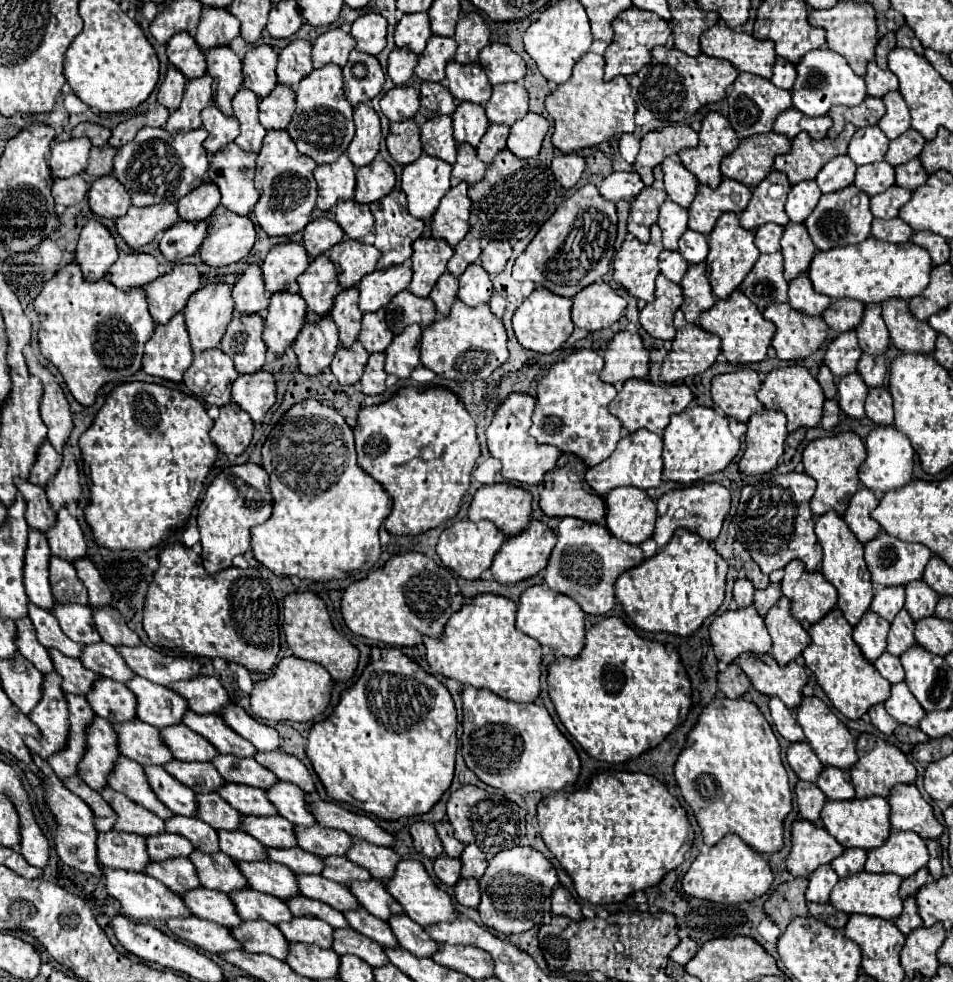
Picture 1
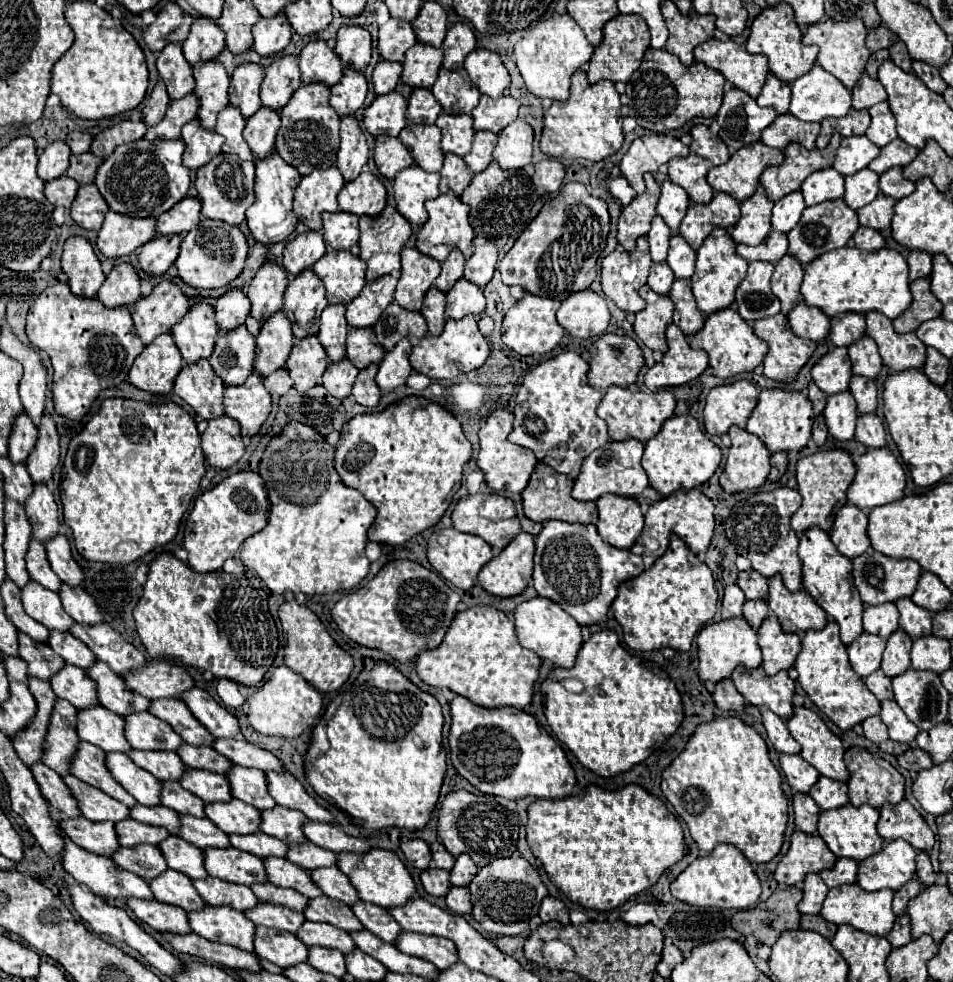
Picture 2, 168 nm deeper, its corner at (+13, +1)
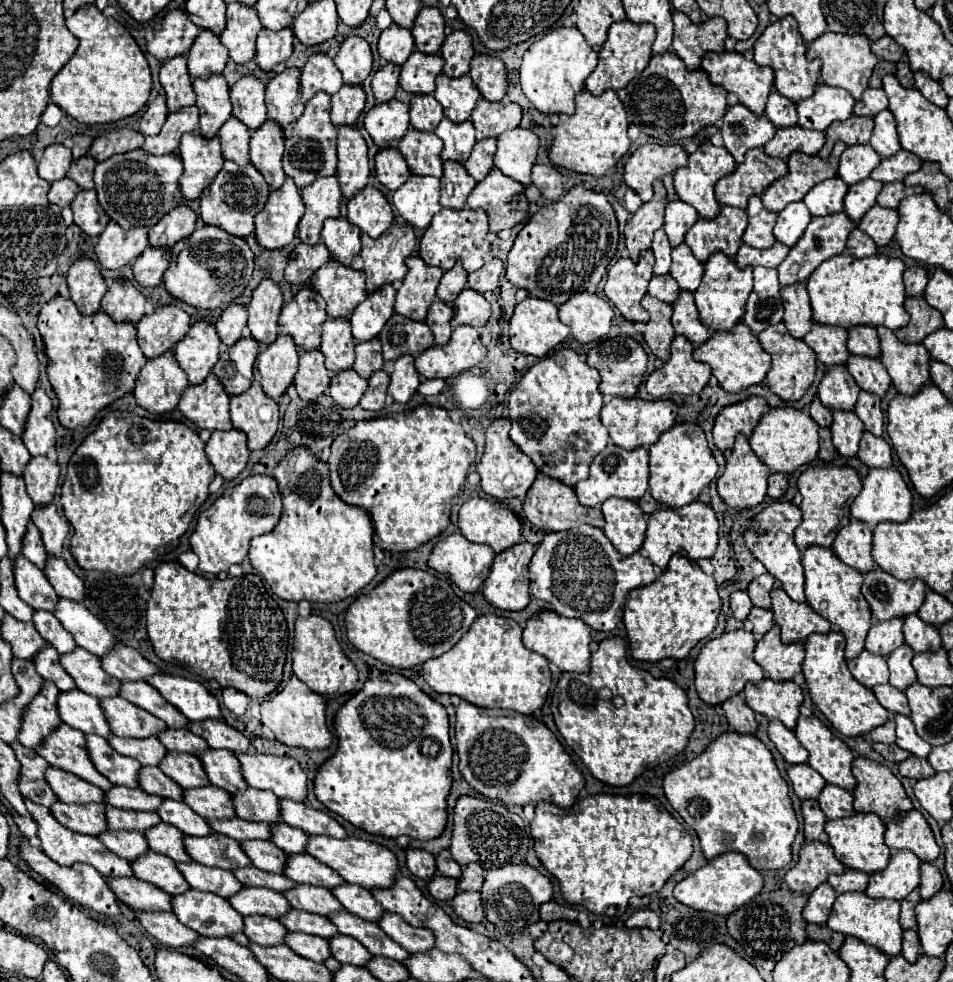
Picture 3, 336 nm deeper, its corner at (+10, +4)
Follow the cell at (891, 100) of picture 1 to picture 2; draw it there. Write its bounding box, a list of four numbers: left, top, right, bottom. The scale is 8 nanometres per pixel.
[865,102,897,148]

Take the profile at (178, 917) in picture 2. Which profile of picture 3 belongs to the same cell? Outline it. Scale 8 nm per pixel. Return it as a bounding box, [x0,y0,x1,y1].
[108,877,170,911]

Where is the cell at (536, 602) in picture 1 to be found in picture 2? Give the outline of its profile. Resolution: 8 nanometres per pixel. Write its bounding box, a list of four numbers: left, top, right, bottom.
[513,596,583,668]

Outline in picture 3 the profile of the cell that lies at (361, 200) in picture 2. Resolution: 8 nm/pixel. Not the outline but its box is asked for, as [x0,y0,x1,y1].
[348,185,394,239]

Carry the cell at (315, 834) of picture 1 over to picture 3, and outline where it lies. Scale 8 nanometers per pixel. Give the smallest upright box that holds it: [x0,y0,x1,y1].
[232,787,282,823]

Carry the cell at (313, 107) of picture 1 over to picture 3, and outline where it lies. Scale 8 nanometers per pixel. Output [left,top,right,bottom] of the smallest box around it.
[282,93,338,189]

